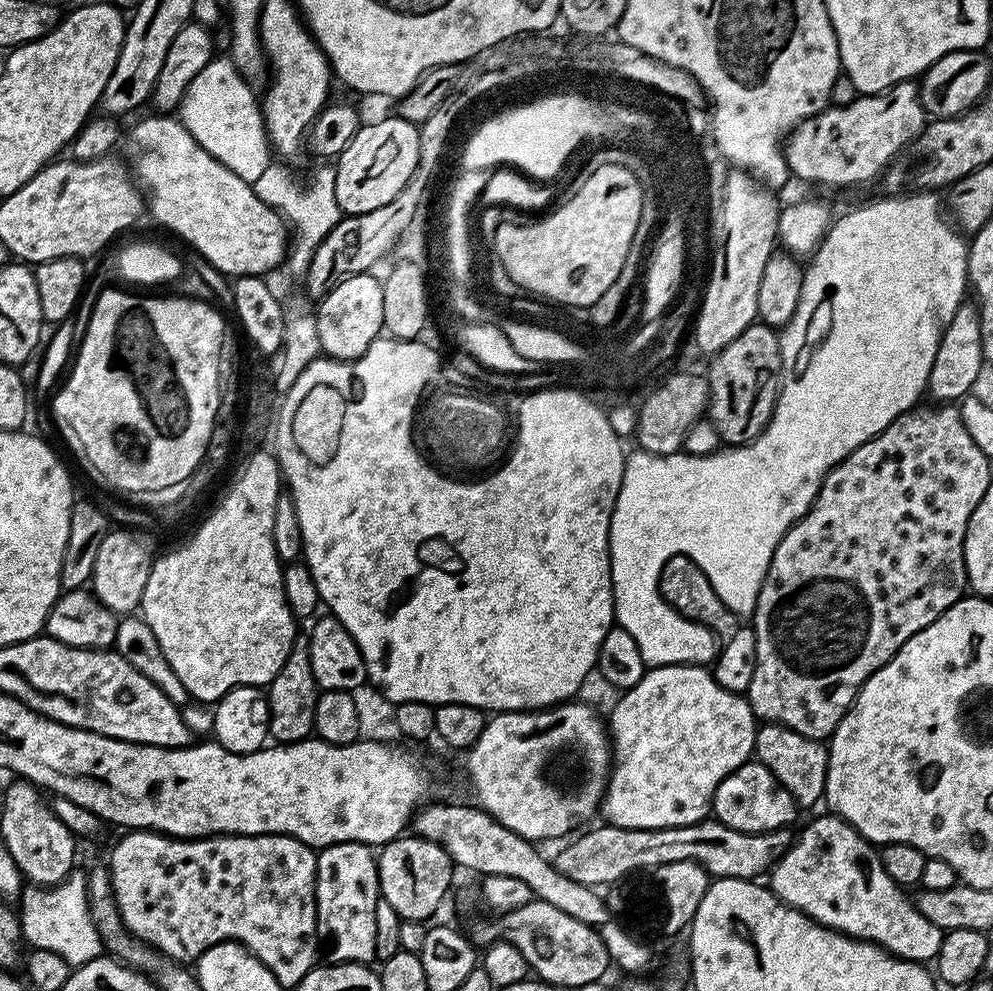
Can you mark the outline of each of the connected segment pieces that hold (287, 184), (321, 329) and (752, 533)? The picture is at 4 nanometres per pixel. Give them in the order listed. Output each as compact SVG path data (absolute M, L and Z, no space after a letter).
M276 162L270 168L270 181L272 180L270 203L285 221L290 222L291 236L290 247L286 252L286 268L289 268L296 278L303 277L307 272L314 250L318 250L322 238L326 238L326 234L330 234L330 230L334 230L334 226L338 226L338 222L342 219L338 194L334 194L335 167L328 162L321 164L324 164L321 168L313 170L305 188L300 185L299 178L288 169L291 167L287 163Z
M361 274L359 276L345 276L324 295L319 301L318 310L315 309L320 351L325 357L334 360L357 360L381 335L384 327L382 314L383 283L375 280L375 275Z
M935 191L910 192L907 194L884 194L881 200L872 200L869 204L860 204L849 210L845 216L837 215L828 226L828 233L820 241L820 247L812 254L804 268L802 294L798 298L798 310L794 310L794 318L779 329L780 337L780 367L782 369L782 383L780 397L772 411L770 422L764 432L758 434L756 440L748 444L724 446L705 456L689 456L681 450L669 456L655 456L643 450L629 455L624 461L622 486L612 511L610 522L610 558L612 559L612 610L614 620L619 627L632 635L634 642L638 642L638 650L642 650L645 665L659 666L662 664L698 664L708 666L718 655L717 640L708 640L708 632L694 630L694 626L685 626L684 620L672 616L664 604L660 604L660 596L656 596L656 572L660 572L660 564L668 552L689 552L700 560L704 572L712 576L712 584L716 584L716 592L732 604L732 613L738 618L751 617L756 611L758 594L762 590L762 582L768 573L770 558L774 558L774 550L778 542L804 515L810 510L814 498L824 481L824 475L836 464L841 464L851 452L858 450L870 438L882 434L894 418L904 412L911 412L921 403L920 392L927 389L930 378L930 366L934 366L934 358L938 354L940 335L945 326L954 318L960 304L965 303L968 282L968 246L969 241L950 223L946 215L946 208L940 205Z

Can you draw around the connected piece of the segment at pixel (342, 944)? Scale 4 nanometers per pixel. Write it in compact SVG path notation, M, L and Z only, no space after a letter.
M332 844L316 852L316 935L327 963L368 966L376 960L375 907L382 898L376 862L367 844Z

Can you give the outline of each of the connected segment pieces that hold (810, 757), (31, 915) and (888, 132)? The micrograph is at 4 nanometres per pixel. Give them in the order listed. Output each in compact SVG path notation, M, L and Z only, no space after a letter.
M761 723L756 729L755 759L795 798L797 805L821 803L828 773L828 746L823 740L806 738L781 724Z
M64 881L48 887L27 885L21 891L18 900L20 903L18 915L21 937L27 945L32 948L53 950L54 953L61 954L68 964L77 968L103 955L105 947L89 912L87 883L72 883Z
M903 80L887 92L860 94L854 102L829 106L806 118L788 134L784 157L793 177L808 184L829 184L832 188L852 188L883 177L888 165L922 134L926 123L919 87Z

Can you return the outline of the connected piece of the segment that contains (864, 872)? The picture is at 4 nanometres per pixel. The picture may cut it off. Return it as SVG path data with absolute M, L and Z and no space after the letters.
M827 814L812 820L793 839L792 845L780 855L780 859L770 869L770 887L780 901L797 908L811 920L816 920L822 926L833 928L855 940L869 940L886 949L891 956L903 960L917 962L935 961L938 950L944 941L944 931L934 922L928 921L923 914L918 914L911 895L907 896L905 889L886 874L886 866L882 866L879 851L869 841L865 840L856 829L849 826L841 816Z

